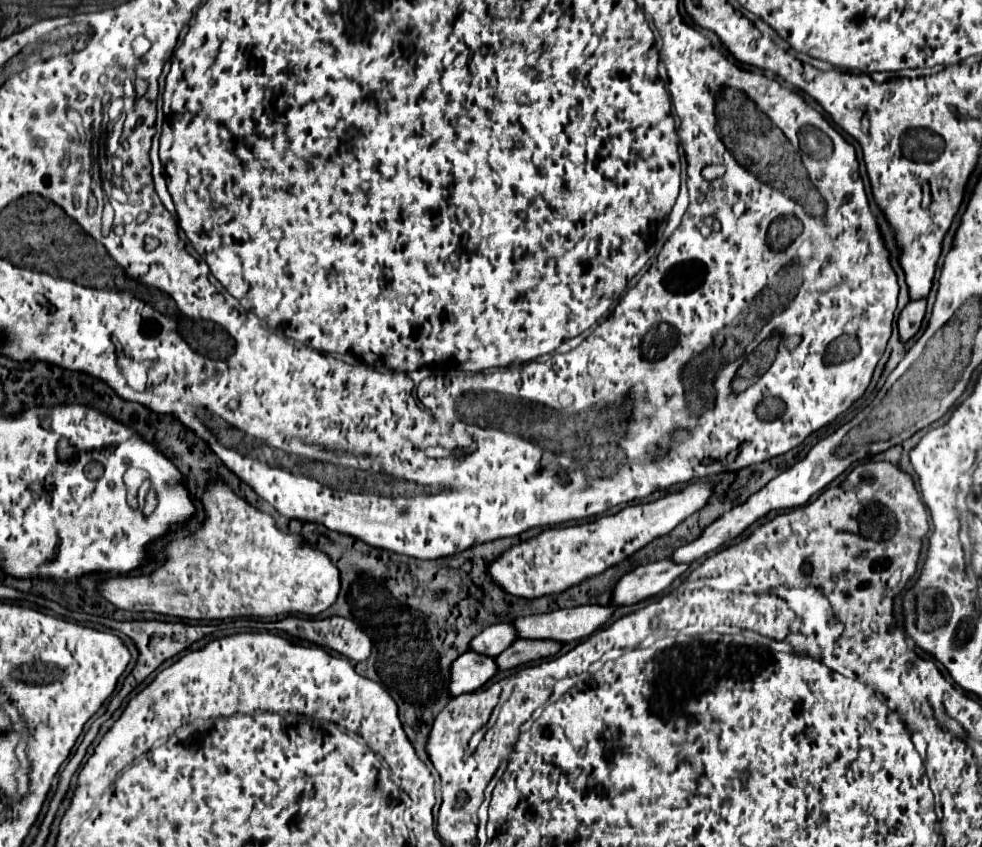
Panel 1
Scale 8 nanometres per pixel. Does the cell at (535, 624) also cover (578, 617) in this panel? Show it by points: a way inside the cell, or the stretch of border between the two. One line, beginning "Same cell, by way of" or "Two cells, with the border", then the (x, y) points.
Same cell, by way of (556, 619)

